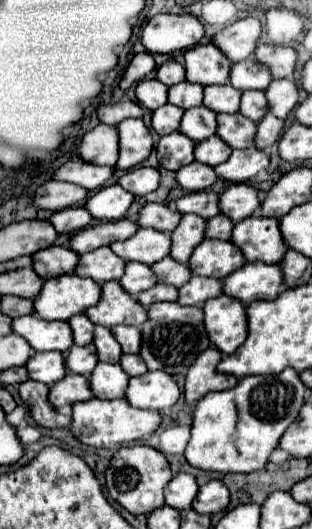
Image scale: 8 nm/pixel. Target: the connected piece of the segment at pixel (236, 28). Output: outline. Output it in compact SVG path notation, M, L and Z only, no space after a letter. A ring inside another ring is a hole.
M245 17L245 19L231 23L223 31L219 31L211 41L215 47L221 49L221 53L229 61L237 63L237 61L243 61L243 59L253 55L253 47L257 45L259 35L261 35L259 19Z

